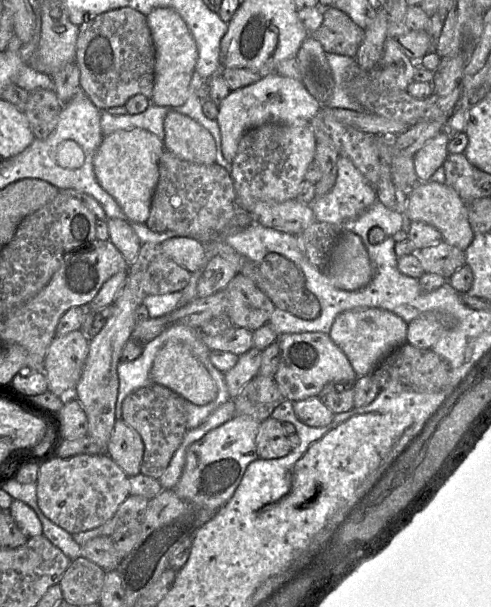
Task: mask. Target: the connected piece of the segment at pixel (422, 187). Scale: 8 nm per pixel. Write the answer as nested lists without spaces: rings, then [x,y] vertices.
[[[424,181],[418,184],[409,194],[407,208],[403,215],[410,221],[423,222],[435,227],[443,241],[464,253],[475,237],[469,223],[467,203],[452,187],[442,181]]]

